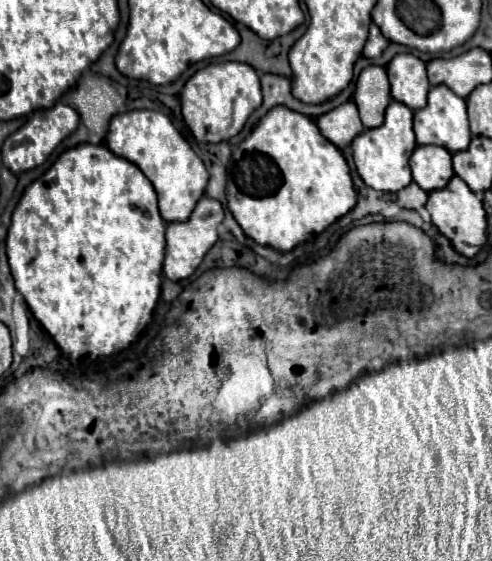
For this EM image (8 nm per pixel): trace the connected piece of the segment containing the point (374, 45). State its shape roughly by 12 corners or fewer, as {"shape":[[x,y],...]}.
{"shape":[[376,24],[364,46],[364,58],[378,58],[388,46]]}

